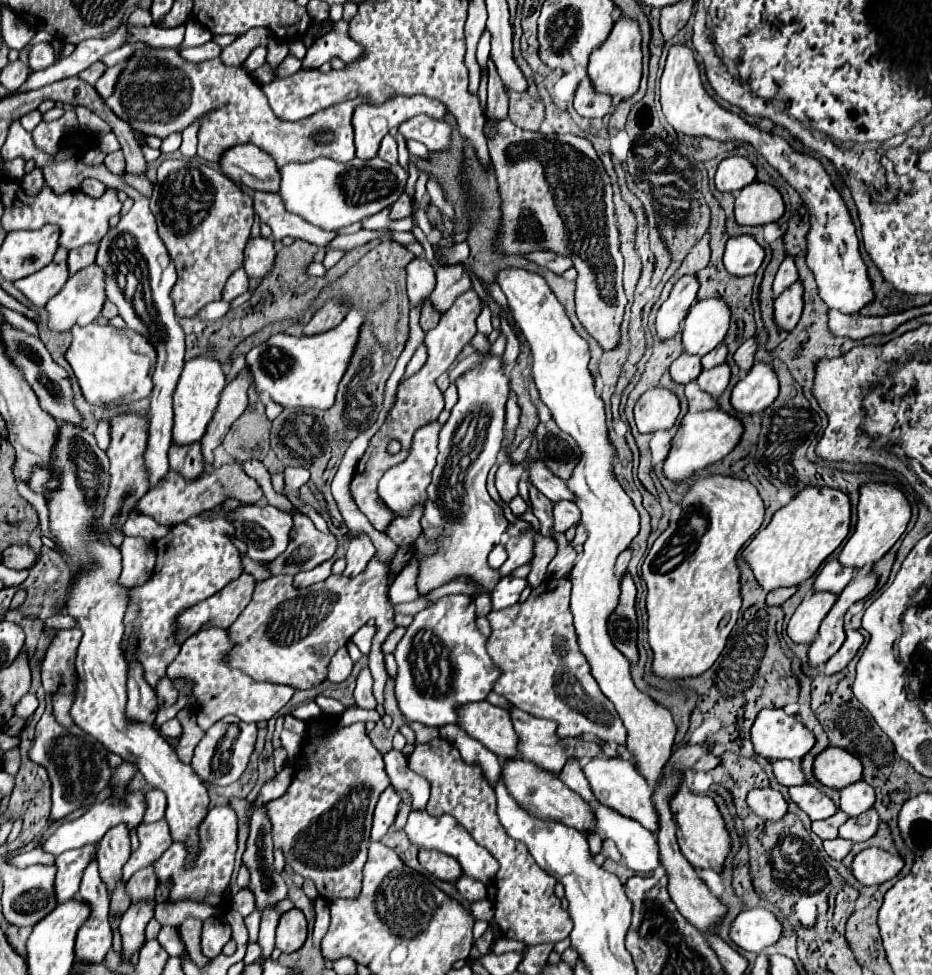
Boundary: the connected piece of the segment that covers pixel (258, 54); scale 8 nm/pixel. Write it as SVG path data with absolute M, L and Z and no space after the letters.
M259 46L250 53L250 57L242 63L242 67L244 69L248 69L248 71L254 71L254 69L258 69L260 65L264 65L264 61L266 61L267 48L266 46Z

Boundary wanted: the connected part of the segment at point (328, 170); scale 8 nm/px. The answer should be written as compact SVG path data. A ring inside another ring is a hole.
M318 157L314 161L306 161L306 163L290 163L284 165L280 169L280 187L278 187L278 195L282 195L282 201L286 205L286 211L300 215L302 219L306 219L308 223L322 227L326 231L334 231L346 225L352 225L356 221L362 221L378 211L382 211L384 207L392 205L398 201L398 197L404 191L406 185L406 171L400 165L390 165L378 157L362 161L358 157L354 157L354 161L350 163L338 163L330 157Z

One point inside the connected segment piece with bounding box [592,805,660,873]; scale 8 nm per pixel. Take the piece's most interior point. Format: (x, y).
(638, 847)

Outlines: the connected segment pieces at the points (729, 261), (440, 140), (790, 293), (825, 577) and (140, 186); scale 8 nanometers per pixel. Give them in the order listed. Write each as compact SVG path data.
M742 235L728 239L724 251L724 267L730 275L734 277L754 275L762 265L762 259L764 259L764 249L754 241L754 237Z
M418 115L404 121L398 127L398 133L402 133L406 139L416 139L424 143L430 151L446 149L450 143L450 125L438 119L430 119L426 115Z
M796 281L774 301L774 323L780 331L792 331L802 313L802 285Z
M832 555L832 557L824 563L822 571L818 573L818 577L816 577L814 585L812 585L812 591L816 591L816 593L818 593L818 591L830 591L830 593L840 595L842 589L846 587L846 583L850 581L852 573L854 573L854 569L842 567L842 565L838 563L838 559Z
M124 173L122 175L122 179L128 183L128 185L132 185L136 191L140 191L144 197L150 197L150 193L152 193L152 183L150 183L150 179L144 175L144 173L140 173L140 175L132 175L132 173Z

